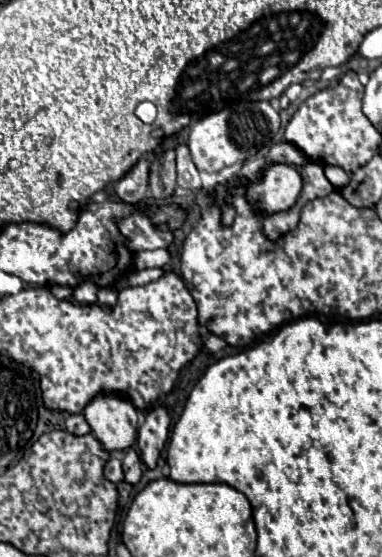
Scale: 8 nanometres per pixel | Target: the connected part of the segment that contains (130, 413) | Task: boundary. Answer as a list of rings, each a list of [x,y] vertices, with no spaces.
[[[98,394],[82,414],[106,450],[126,450],[136,442],[138,410],[128,398],[120,394]]]

